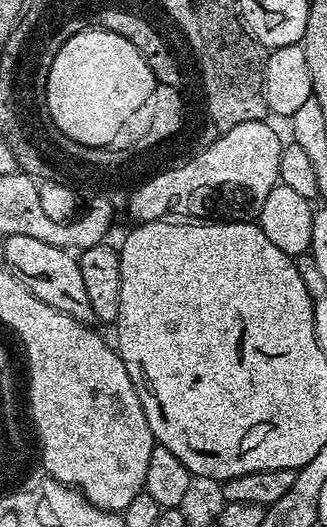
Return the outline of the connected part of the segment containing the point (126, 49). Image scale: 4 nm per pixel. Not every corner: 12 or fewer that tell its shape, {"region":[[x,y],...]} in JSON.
{"region":[[100,28],[59,48],[53,118],[109,142],[159,84],[131,40]]}

